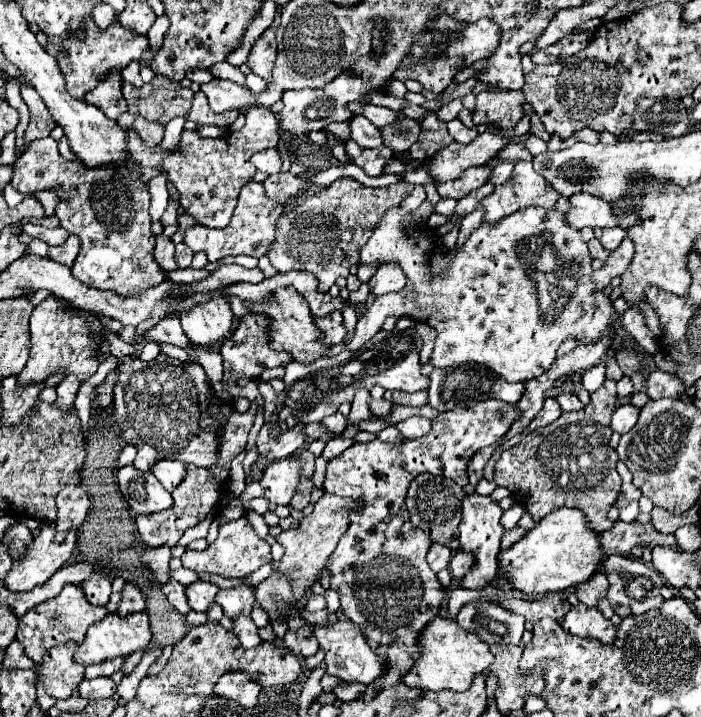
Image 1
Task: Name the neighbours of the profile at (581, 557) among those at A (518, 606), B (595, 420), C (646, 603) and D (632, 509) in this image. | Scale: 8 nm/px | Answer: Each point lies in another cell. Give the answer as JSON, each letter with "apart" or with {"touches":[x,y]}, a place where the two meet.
{"A":{"touches":[551,591]},"B":{"touches":[576,508]},"C":{"touches":[602,561]},"D":"apart"}

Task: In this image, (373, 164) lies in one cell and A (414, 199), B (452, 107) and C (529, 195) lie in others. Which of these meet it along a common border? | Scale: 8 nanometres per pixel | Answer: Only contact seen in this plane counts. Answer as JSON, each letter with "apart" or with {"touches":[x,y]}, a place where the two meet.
{"A":"apart","B":"apart","C":"apart"}

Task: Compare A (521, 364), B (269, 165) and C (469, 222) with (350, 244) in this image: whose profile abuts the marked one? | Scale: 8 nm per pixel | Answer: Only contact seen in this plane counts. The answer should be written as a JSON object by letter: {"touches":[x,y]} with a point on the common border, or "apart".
{"A":{"touches":[372,230]},"B":"apart","C":"apart"}

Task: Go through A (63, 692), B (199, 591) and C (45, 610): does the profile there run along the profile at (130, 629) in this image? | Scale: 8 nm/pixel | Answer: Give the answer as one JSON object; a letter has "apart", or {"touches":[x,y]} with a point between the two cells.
{"A":{"touches":[77,660]},"B":"apart","C":{"touches":[91,626]}}

